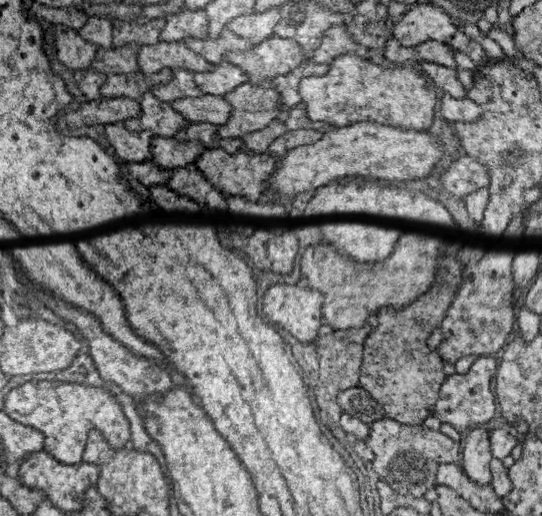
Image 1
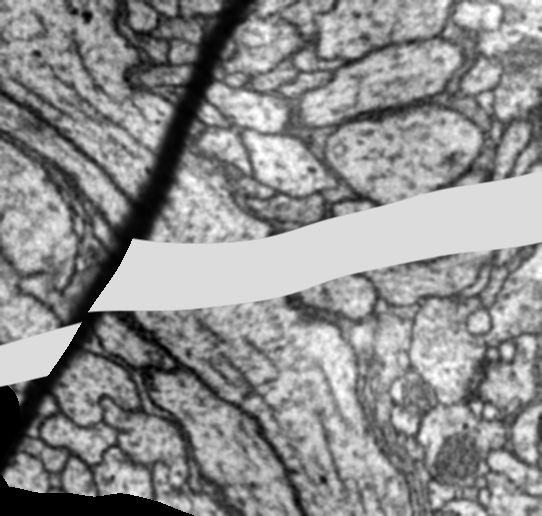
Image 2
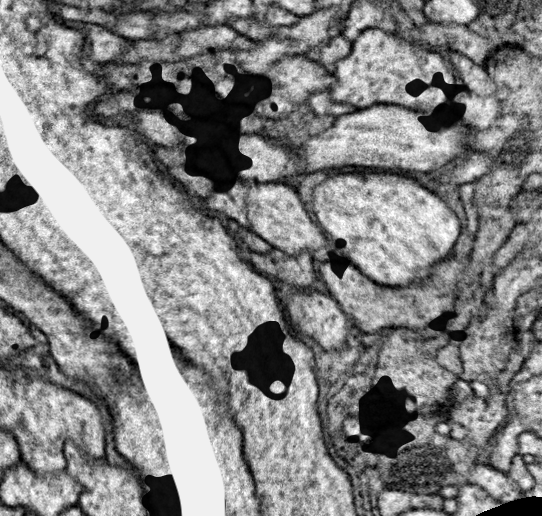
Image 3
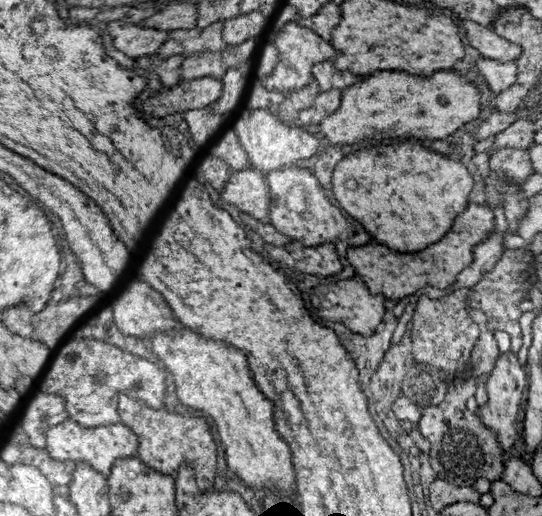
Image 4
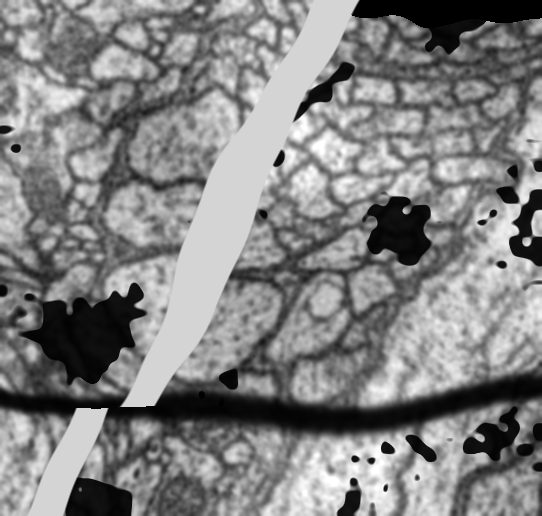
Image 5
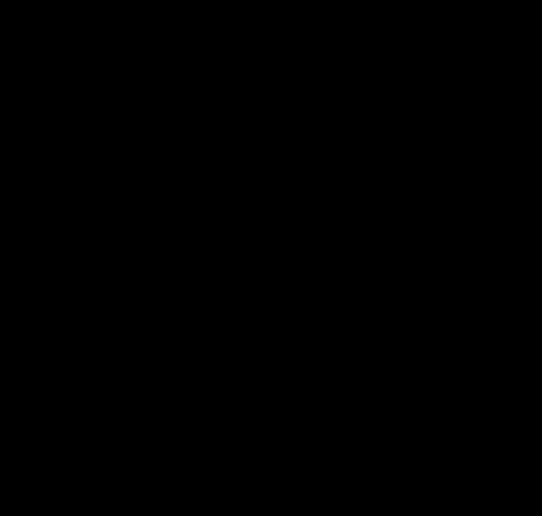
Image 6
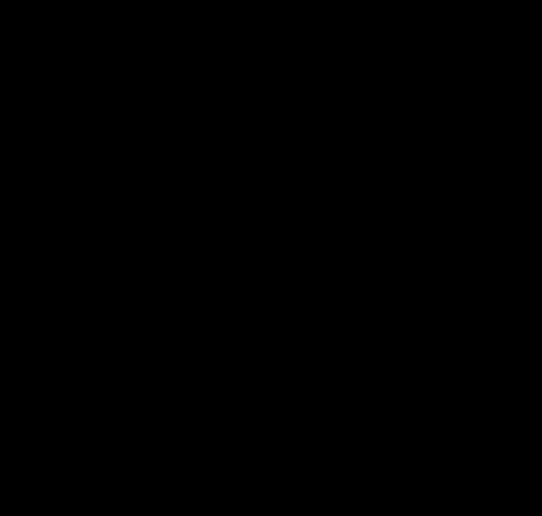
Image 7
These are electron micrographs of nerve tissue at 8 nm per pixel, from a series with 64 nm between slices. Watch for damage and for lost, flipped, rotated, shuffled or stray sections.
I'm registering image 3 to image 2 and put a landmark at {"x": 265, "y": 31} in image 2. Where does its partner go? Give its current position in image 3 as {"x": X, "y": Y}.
{"x": 290, "y": 70}

